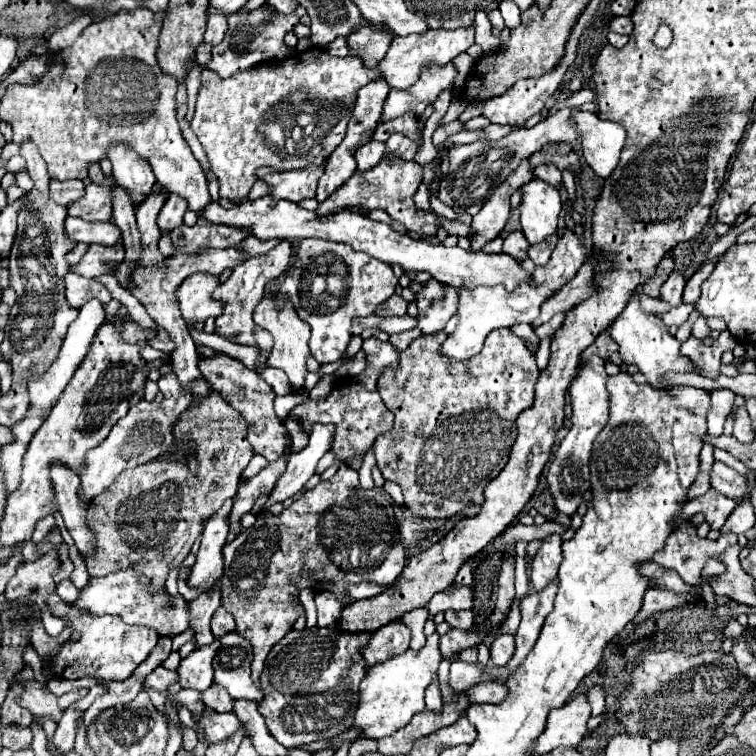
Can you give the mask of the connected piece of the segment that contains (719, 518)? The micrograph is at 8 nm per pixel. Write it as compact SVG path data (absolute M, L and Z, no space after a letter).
M709 489L703 496L695 498L686 503L673 522L679 523L689 520L695 513L703 513L705 521L709 523L711 529L721 529L725 519L729 517L731 509L735 509L735 501L721 495L715 489Z

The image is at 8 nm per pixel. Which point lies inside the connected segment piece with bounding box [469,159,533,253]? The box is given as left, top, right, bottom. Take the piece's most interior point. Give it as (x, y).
(491, 220)

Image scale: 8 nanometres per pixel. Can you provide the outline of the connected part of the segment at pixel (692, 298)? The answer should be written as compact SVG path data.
M721 255L705 261L705 263L701 265L701 269L687 281L685 291L683 291L683 303L697 303L697 299L699 299L699 295L701 295L701 283L711 275L711 271L713 271L713 267L717 265L719 259L721 259Z

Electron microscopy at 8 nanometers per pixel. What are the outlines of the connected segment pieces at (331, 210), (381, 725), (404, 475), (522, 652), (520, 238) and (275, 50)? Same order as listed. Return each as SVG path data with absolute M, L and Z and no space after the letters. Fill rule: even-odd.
M381 161L377 167L373 167L367 173L359 173L355 171L355 175L345 181L345 185L341 185L333 195L329 195L323 203L319 203L315 215L317 217L327 217L327 215L335 215L347 207L365 207L365 209L383 209L391 219L401 221L407 231L415 231L415 233L437 233L435 221L437 215L435 213L423 213L419 209L415 209L413 205L413 195L417 191L417 187L421 185L423 175L421 175L421 165L413 163L413 161L393 161L391 165L387 161Z
M433 633L431 637L427 637L427 643L421 651L407 649L405 653L389 659L389 663L381 663L369 669L359 685L359 703L353 717L353 729L361 731L361 737L381 739L405 727L415 713L425 709L423 693L425 687L435 677L439 663L441 663L439 633Z
M509 329L489 333L485 347L471 361L441 357L437 349L445 337L447 333L441 331L433 337L415 339L409 349L401 351L399 369L387 369L379 381L379 395L395 415L395 425L389 433L377 437L377 467L387 481L395 481L403 489L407 509L421 519L449 519L459 515L467 505L481 505L485 501L483 489L507 465L511 445L517 437L517 431L513 433L515 419L533 405L533 387L539 377L533 353ZM445 461L455 461L457 465L445 473Z
M557 579L553 583L549 583L545 589L541 591L531 591L529 595L525 595L521 599L521 625L515 633L515 653L511 657L511 661L503 667L495 667L495 665L487 665L485 667L485 673L491 675L495 681L499 683L505 683L511 673L525 661L527 653L533 649L537 637L539 637L539 631L541 631L541 625L545 621L545 617L551 613L553 609L553 599L555 599L555 593L557 593Z
M513 231L505 237L505 243L503 243L503 253L511 255L515 261L523 261L527 259L527 249L529 249L529 243L525 239L525 235L521 231Z
M265 7L255 9L253 13L231 13L229 15L229 29L225 33L225 39L213 47L211 51L211 61L205 65L205 69L217 73L219 77L231 77L237 71L249 69L261 61L271 61L271 59L287 59L292 56L292 50L284 43L285 33L291 31L297 25L299 17L295 13L283 15L283 13L271 13Z

